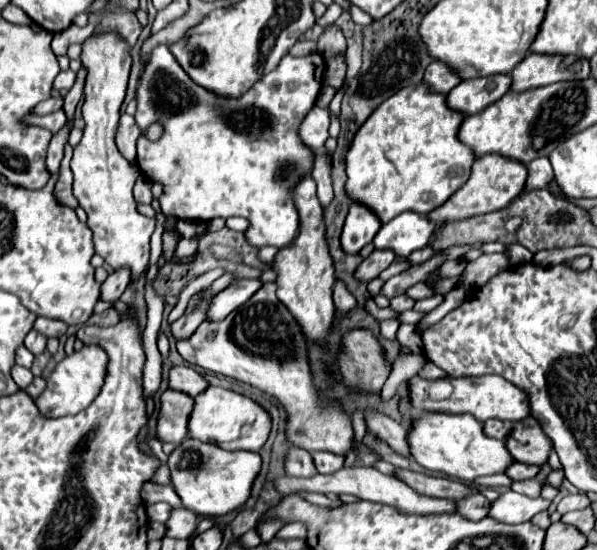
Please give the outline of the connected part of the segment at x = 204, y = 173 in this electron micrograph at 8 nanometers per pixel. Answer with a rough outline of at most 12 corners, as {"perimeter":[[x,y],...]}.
{"perimeter":[[165,45],[141,73],[141,173],[163,215],[251,221],[289,245],[313,171],[299,125],[319,53],[243,97],[195,85]]}

